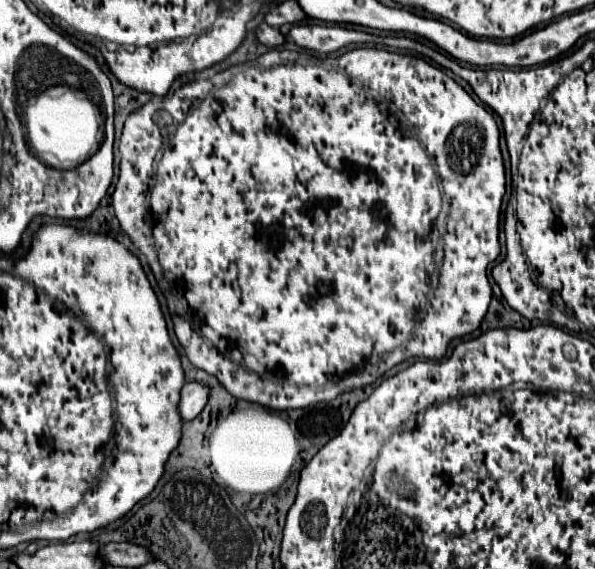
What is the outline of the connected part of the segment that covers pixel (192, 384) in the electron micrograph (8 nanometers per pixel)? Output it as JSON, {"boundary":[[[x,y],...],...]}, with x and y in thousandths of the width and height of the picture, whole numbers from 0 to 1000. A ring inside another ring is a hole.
{"boundary":[[[318,670],[311,673],[308,687],[304,687],[304,708],[301,708],[301,726],[311,740],[321,740],[328,736],[341,715],[348,712],[351,705],[351,694],[355,694],[355,684],[351,677],[345,673],[334,673],[334,670]]]}

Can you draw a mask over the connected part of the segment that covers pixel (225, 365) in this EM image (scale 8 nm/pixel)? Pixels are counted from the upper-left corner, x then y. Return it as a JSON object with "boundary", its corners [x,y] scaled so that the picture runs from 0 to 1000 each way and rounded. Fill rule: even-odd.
{"boundary":[[[603,83],[556,104],[556,111],[546,114],[550,121],[516,114],[523,111],[519,104],[523,100],[516,97],[489,93],[472,100],[472,114],[455,121],[435,121],[429,114],[402,118],[385,128],[388,139],[378,146],[371,146],[371,132],[361,132],[348,142],[308,149],[291,170],[277,174],[277,199],[287,206],[284,220],[264,213],[264,199],[271,195],[267,178],[247,181],[234,195],[220,199],[200,248],[200,318],[190,339],[190,364],[203,399],[227,424],[237,445],[244,445],[271,511],[281,522],[297,522],[297,550],[289,550],[294,557],[291,571],[318,634],[331,649],[361,659],[392,698],[455,719],[499,719],[536,705],[556,705],[576,687],[627,673],[650,649],[687,627],[741,631],[761,592],[798,582],[815,557],[825,529],[818,466],[839,448],[835,413],[842,350],[849,343],[849,293],[839,262],[839,227],[829,202],[815,188],[802,185],[755,132],[708,100],[630,83]],[[274,255],[274,276],[264,279]],[[741,329],[751,344],[758,344],[758,374],[751,378],[751,409],[745,413],[745,462],[734,490],[738,504],[721,525],[718,494],[728,473],[728,434],[718,427],[728,388],[741,371]],[[472,518],[486,518],[486,525],[476,529]],[[492,677],[503,680],[503,694],[492,691]]]}

